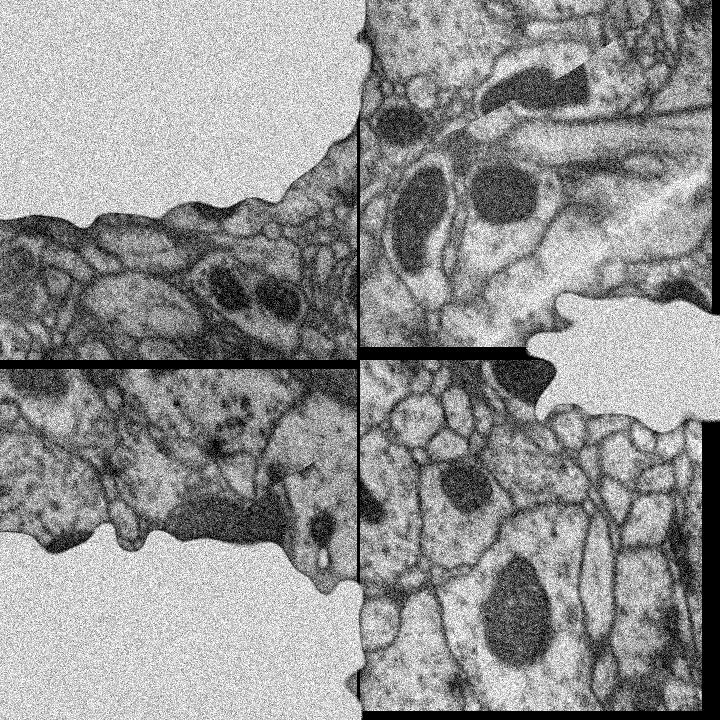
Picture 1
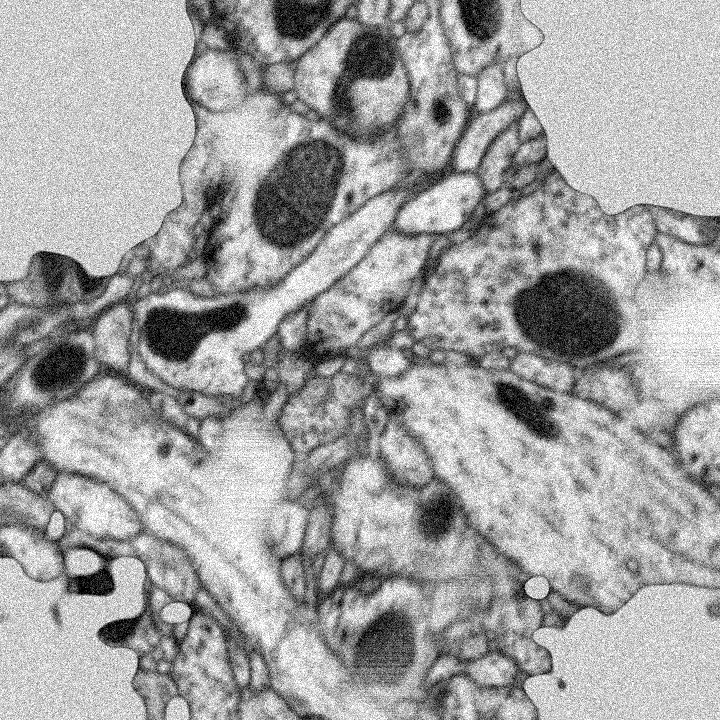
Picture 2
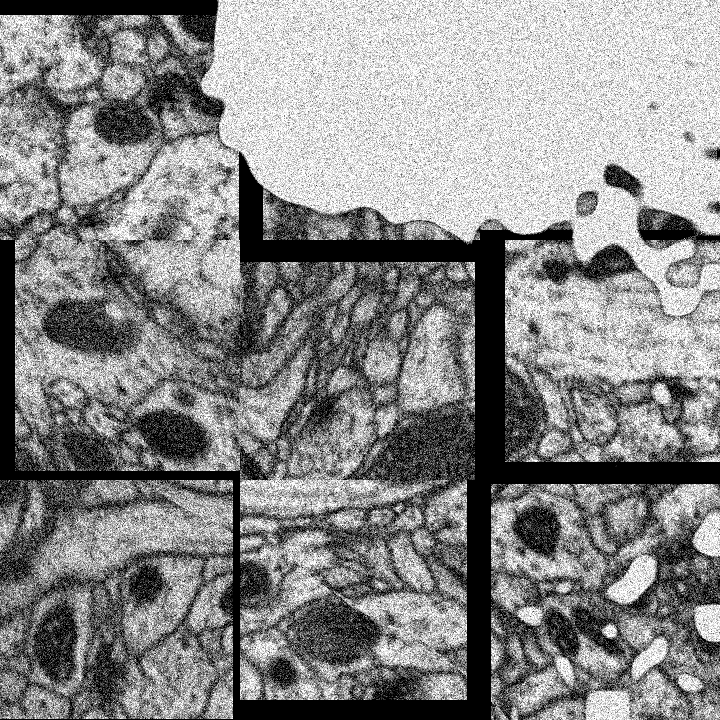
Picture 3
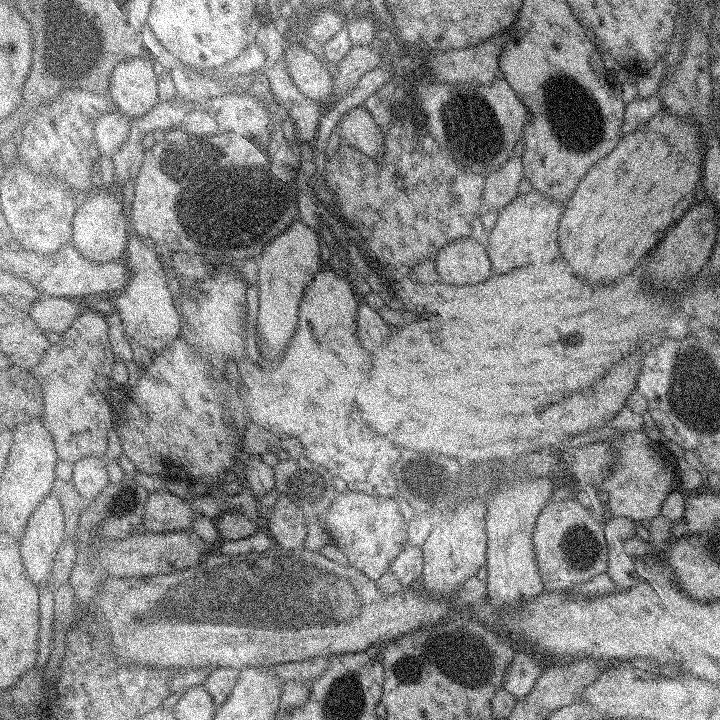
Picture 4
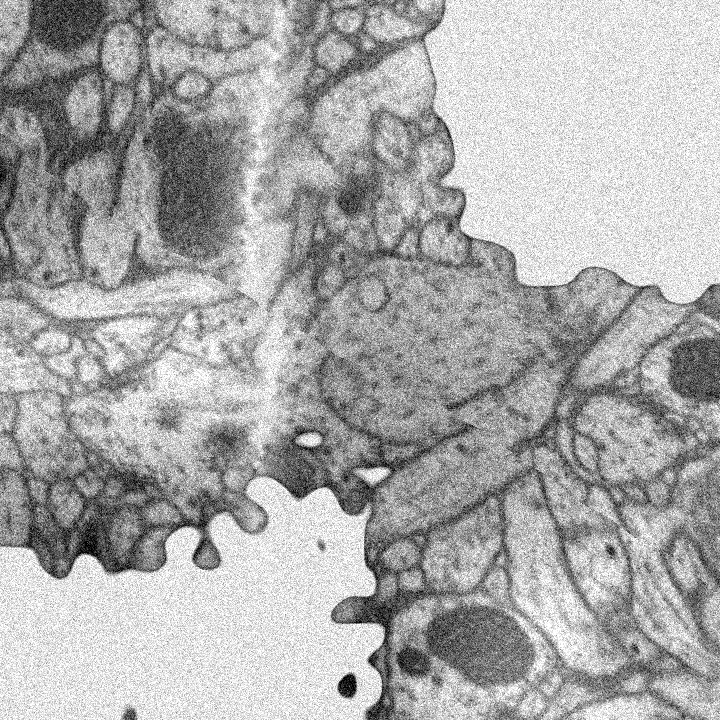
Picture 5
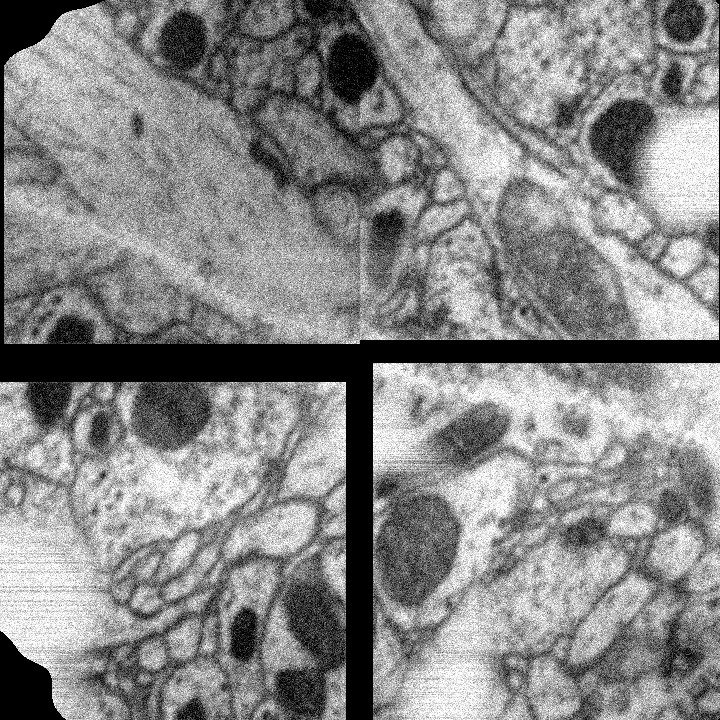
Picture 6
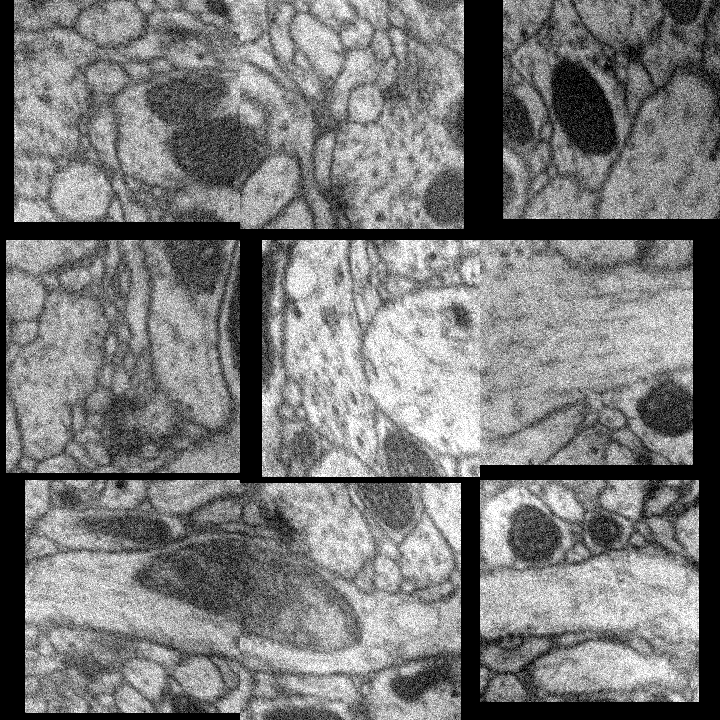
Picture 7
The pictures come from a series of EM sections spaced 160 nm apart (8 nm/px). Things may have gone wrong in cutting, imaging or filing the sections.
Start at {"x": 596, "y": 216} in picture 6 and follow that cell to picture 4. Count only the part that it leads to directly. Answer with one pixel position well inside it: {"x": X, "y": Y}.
{"x": 258, "y": 698}

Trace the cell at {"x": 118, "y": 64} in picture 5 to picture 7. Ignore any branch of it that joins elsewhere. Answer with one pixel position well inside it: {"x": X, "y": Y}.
{"x": 114, "y": 24}

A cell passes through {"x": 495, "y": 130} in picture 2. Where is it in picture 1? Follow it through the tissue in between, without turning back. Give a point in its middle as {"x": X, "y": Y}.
{"x": 618, "y": 498}

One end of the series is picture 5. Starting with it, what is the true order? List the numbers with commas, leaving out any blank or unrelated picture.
5, 4, 7, 6, 2, 1, 3

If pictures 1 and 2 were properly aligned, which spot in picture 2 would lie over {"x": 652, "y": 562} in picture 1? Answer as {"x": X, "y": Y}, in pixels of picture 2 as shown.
{"x": 437, "y": 236}

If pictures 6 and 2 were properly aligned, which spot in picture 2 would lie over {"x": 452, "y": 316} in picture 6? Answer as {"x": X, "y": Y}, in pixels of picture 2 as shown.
{"x": 257, "y": 385}

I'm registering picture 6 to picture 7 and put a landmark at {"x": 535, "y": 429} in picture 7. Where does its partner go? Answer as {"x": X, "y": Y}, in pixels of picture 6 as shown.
{"x": 263, "y": 128}

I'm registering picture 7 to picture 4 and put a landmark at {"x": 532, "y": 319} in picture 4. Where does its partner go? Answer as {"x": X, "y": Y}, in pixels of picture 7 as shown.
{"x": 500, "y": 321}

